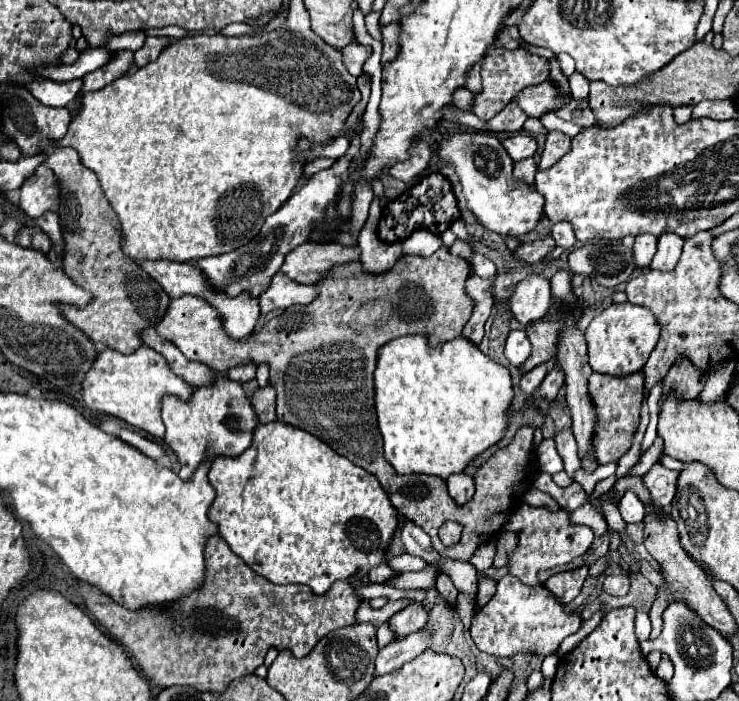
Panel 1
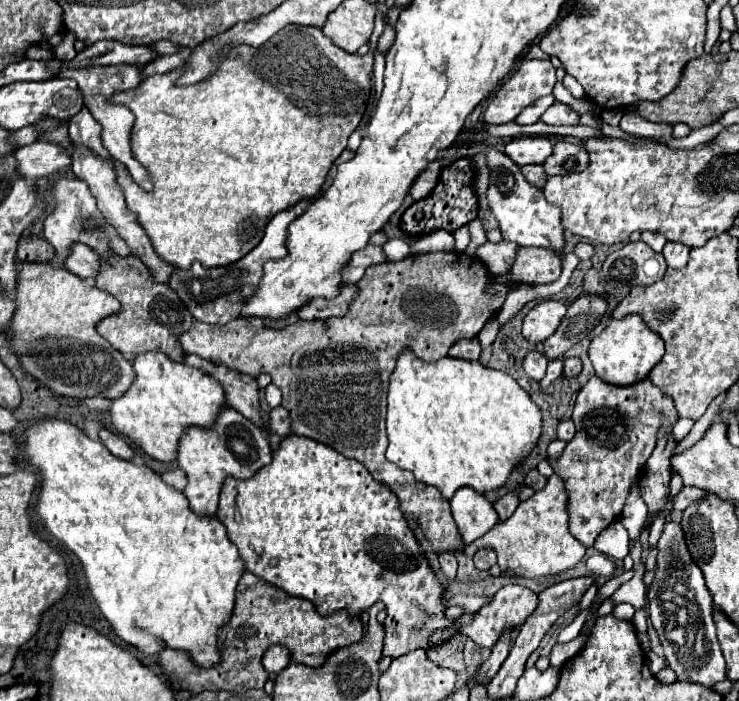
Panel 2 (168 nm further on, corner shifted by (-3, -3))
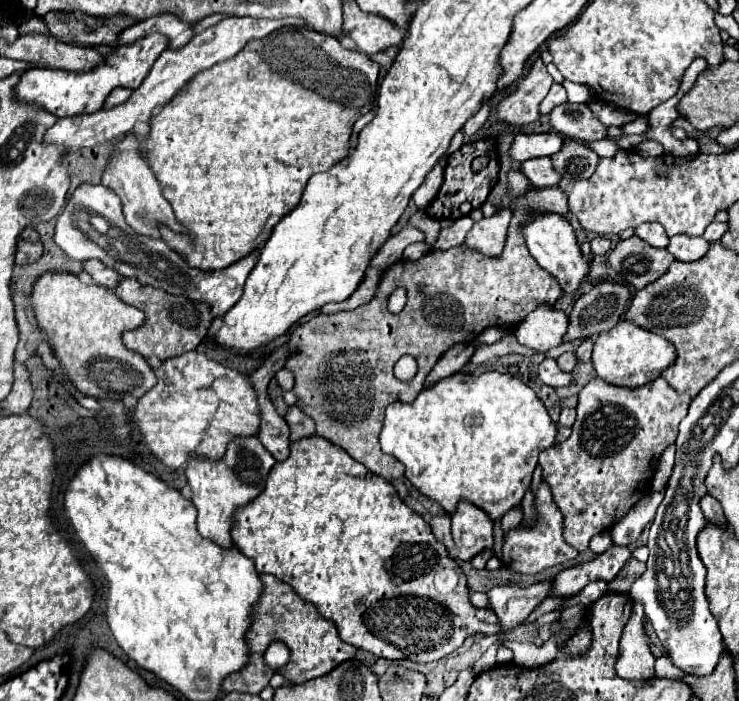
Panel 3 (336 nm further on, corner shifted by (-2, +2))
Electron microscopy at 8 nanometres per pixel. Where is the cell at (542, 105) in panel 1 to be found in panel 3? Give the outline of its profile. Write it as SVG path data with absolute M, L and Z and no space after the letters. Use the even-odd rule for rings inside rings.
M562 104L550 114L550 124L558 134L580 142L594 142L606 138L606 126L592 114L588 104Z

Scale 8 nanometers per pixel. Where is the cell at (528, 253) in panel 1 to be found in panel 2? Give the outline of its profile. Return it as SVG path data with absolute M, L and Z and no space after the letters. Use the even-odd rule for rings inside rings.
M487 241L485 245L481 245L477 249L477 257L483 259L483 263L491 271L491 275L505 277L507 271L511 271L511 267L515 263L517 251L519 251L519 245L515 245L515 243L507 243L507 241L491 243L491 241Z

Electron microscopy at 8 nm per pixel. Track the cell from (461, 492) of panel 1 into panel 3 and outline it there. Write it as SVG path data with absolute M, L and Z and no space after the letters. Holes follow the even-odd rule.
M460 502L458 510L452 514L452 538L458 552L456 558L470 562L476 554L492 548L492 528L494 524L486 518L484 510L478 510L470 502Z

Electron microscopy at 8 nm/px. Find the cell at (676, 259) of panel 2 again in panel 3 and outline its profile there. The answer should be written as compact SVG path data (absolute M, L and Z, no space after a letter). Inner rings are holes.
M676 236L670 238L668 250L680 262L696 262L708 252L710 244L704 238L690 238L690 236Z

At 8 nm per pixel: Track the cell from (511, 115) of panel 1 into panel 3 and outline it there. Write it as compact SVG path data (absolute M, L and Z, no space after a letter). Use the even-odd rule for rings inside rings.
M552 84L548 96L542 102L542 114L550 114L556 106L560 106L564 102L566 102L566 90L564 90L564 86L562 84Z

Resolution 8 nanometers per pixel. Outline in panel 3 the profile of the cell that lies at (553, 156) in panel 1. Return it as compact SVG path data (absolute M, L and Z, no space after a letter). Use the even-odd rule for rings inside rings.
M564 140L564 146L558 154L552 156L554 168L564 178L590 178L598 166L598 154L592 152L578 140Z

